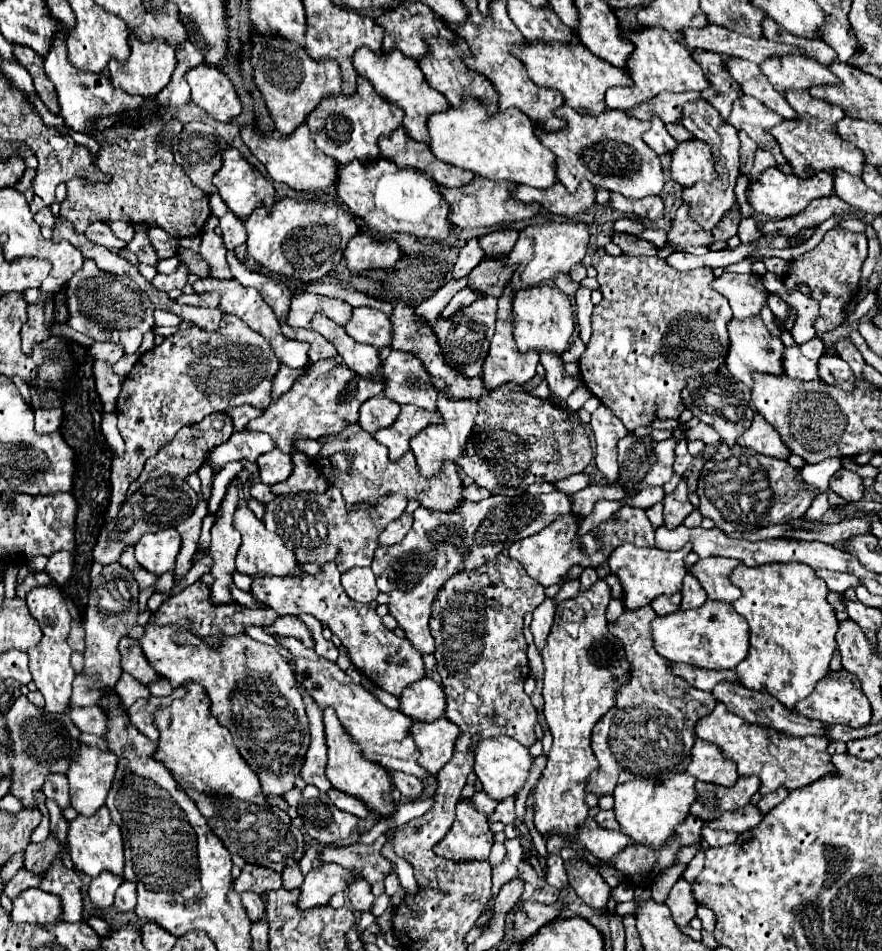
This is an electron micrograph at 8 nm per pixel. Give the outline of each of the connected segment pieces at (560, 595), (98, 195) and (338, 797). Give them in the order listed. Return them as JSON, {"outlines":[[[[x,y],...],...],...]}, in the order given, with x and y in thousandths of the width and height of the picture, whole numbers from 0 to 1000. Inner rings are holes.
{"outlines":[[[[645,610],[636,616],[636,620],[629,625],[629,635],[634,637],[638,631],[652,629],[652,625],[656,625],[656,612],[654,610]]],[[[201,126],[164,128],[158,135],[121,135],[121,143],[112,147],[112,177],[121,181],[126,189],[121,193],[103,193],[96,187],[76,191],[76,208],[69,212],[67,227],[83,233],[90,246],[110,231],[180,238],[196,250],[230,246],[230,238],[239,227],[237,206],[214,189],[194,162],[192,149],[205,135]]],[[[380,831],[371,833],[371,837],[373,837],[375,843],[378,843],[384,852],[389,852],[389,854],[402,856],[402,858],[407,858],[407,860],[418,858],[416,848],[414,848],[409,841],[405,841],[405,839],[398,839],[398,837],[393,837],[393,835],[389,835],[389,833],[380,833]]]]}

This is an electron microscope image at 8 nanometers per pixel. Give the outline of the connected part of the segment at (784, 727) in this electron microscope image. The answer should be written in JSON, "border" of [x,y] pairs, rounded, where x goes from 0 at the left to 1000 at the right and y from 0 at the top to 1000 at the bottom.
{"border":[[[817,717],[817,719],[813,719],[806,726],[806,730],[813,734],[813,738],[822,740],[824,747],[829,747],[831,751],[840,753],[842,757],[847,757],[851,761],[879,766],[879,768],[890,770],[890,772],[897,772],[897,774],[915,774],[915,772],[935,774],[935,761],[933,759],[917,757],[917,755],[913,755],[913,753],[908,753],[904,749],[892,747],[881,734],[874,734],[874,730],[865,730],[865,728],[858,728],[858,726],[847,726],[845,721],[836,719],[836,717]]]}

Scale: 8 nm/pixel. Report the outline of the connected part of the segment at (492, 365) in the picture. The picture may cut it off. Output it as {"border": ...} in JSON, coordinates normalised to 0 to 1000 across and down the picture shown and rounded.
{"border":[[[579,297],[573,301],[570,309],[566,311],[566,328],[563,328],[563,347],[561,353],[557,355],[557,366],[548,383],[548,404],[552,410],[559,410],[568,404],[575,402],[586,402],[586,404],[598,404],[607,395],[607,385],[611,383],[611,372],[588,372],[584,368],[584,358],[582,358],[582,341],[579,341]]]}

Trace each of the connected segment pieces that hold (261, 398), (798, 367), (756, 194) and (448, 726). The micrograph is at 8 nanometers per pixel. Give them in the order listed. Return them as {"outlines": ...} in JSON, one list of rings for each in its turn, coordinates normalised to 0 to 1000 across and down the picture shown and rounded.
{"outlines":[[[[253,330],[253,339],[248,339],[248,347],[244,351],[235,351],[235,347],[226,347],[223,343],[203,347],[196,353],[189,353],[185,362],[167,368],[158,374],[158,381],[144,393],[137,406],[137,414],[133,419],[133,440],[135,454],[142,463],[139,479],[133,479],[126,488],[126,530],[119,540],[119,553],[126,545],[133,543],[137,530],[142,528],[146,511],[155,505],[162,494],[167,482],[176,479],[207,448],[223,448],[232,437],[244,433],[255,433],[264,427],[285,425],[289,429],[303,429],[307,425],[307,402],[316,389],[316,379],[312,376],[307,362],[289,347],[285,347],[273,334],[264,330]]],[[[906,364],[888,366],[888,391],[895,397],[904,397],[904,400],[929,400],[926,381],[913,376]]],[[[870,177],[867,181],[863,181],[863,185],[856,191],[849,191],[845,206],[858,225],[867,225],[872,229],[885,231],[910,223],[922,208],[933,208],[940,206],[942,202],[944,202],[944,185],[940,181],[929,181],[922,187],[908,189],[901,183],[888,183],[881,177]]],[[[505,755],[493,759],[468,759],[466,774],[471,784],[475,784],[475,805],[480,805],[484,814],[493,816],[505,805],[505,801],[509,801],[520,766]]]]}

